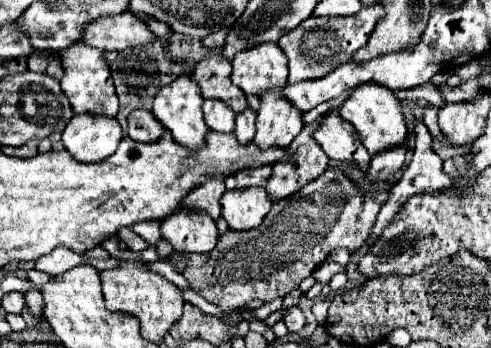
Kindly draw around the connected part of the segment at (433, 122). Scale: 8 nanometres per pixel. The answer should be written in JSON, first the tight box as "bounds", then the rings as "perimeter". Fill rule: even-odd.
{"bounds":[423,108,445,142],"perimeter":[[[425,108],[423,110],[423,122],[429,128],[433,138],[437,138],[439,142],[445,142],[445,138],[441,138],[441,130],[437,126],[437,108]]]}

